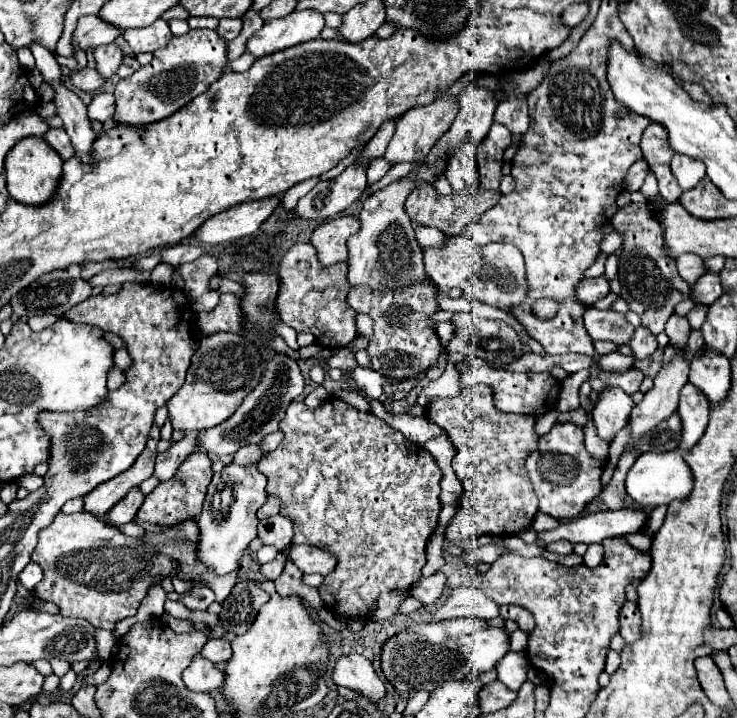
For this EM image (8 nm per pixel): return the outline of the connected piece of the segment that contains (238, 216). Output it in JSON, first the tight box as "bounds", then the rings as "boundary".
{"bounds":[193,197,279,245],"boundary":[[[279,197],[259,199],[255,203],[241,203],[239,207],[217,213],[193,233],[193,239],[199,245],[219,245],[251,235],[275,211],[279,201]]]}

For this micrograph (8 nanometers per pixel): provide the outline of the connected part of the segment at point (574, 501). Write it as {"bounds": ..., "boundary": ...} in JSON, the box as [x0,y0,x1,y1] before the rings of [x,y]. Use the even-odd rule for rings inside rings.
{"bounds":[527,423,603,521],"boundary":[[[573,423],[555,425],[549,433],[539,439],[539,447],[527,457],[527,473],[537,499],[541,501],[539,511],[559,521],[575,519],[581,515],[585,505],[601,493],[603,467],[593,461],[583,445],[583,429]]]}

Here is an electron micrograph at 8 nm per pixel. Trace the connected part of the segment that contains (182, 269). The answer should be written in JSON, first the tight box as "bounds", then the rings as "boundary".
{"bounds":[177,255,219,311],"boundary":[[[203,255],[191,263],[179,265],[177,269],[185,279],[191,307],[195,307],[195,311],[211,311],[219,301],[219,293],[209,289],[209,281],[217,271],[217,259]]]}

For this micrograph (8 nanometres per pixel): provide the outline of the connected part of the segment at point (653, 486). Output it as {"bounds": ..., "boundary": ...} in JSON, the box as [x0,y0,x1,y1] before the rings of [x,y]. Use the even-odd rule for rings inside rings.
{"bounds":[625,451,693,511],"boundary":[[[669,451],[669,453],[641,453],[635,461],[635,465],[629,469],[627,479],[625,479],[625,489],[637,503],[637,507],[651,511],[659,505],[669,505],[671,501],[683,501],[691,493],[693,479],[691,479],[691,469],[679,455],[679,451]]]}

